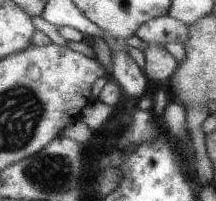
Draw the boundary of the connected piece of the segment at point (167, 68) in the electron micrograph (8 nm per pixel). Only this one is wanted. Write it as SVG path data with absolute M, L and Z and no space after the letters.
M136 40L134 44L146 54L145 73L150 79L162 82L171 78L176 72L179 62L164 48L164 45L149 44L147 41L141 42L140 40Z

